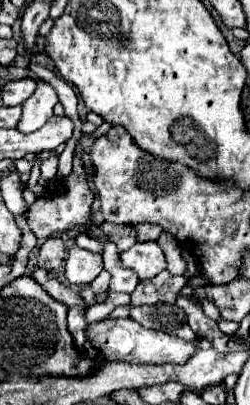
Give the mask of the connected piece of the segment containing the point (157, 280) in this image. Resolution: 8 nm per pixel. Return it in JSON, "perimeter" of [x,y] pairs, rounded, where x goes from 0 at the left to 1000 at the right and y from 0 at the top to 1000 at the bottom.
{"perimeter":[[[652,667],[636,681],[548,701],[540,721],[524,726],[524,751],[572,756],[572,751],[636,751],[636,746],[700,741],[708,721],[732,706],[748,706],[748,696],[756,696],[756,686],[692,681],[692,677],[676,677],[676,667]]]}

